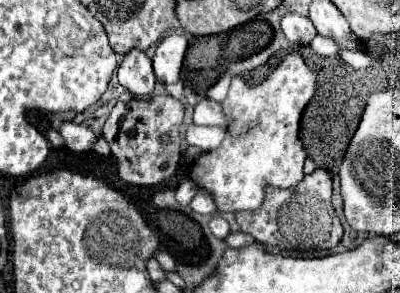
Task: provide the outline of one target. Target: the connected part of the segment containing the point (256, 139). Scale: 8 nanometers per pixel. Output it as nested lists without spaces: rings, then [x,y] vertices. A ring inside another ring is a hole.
[[[299,52],[287,54],[283,62],[269,74],[269,78],[257,86],[245,84],[243,78],[231,80],[231,90],[223,102],[223,110],[227,112],[227,116],[233,118],[233,122],[227,126],[227,136],[217,150],[201,154],[193,162],[193,170],[191,170],[193,182],[197,186],[203,186],[209,194],[213,194],[217,208],[221,212],[257,210],[263,202],[265,184],[271,184],[275,188],[291,188],[303,180],[305,176],[303,162],[307,158],[307,152],[299,140],[299,120],[303,108],[315,94],[315,82],[317,82],[317,74],[309,70],[309,66],[303,62]]]

